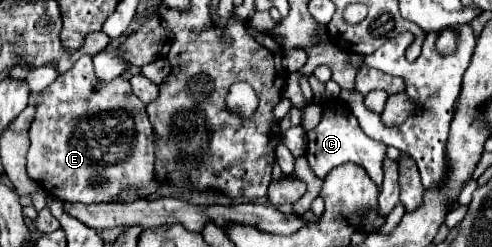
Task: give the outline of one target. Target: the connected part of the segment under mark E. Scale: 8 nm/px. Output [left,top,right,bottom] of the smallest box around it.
[27,55,159,203]

